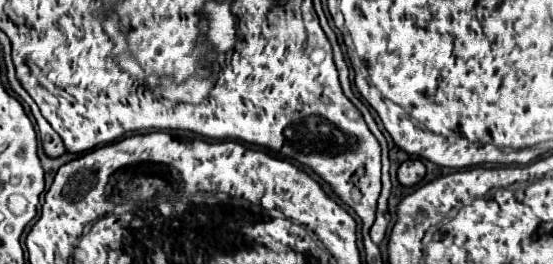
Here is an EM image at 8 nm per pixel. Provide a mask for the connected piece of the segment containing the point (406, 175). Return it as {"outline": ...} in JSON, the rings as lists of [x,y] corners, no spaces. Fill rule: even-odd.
{"outline":[[[411,159],[411,161],[401,163],[401,167],[397,171],[397,179],[405,187],[417,185],[423,177],[425,177],[425,165],[419,159]]]}

